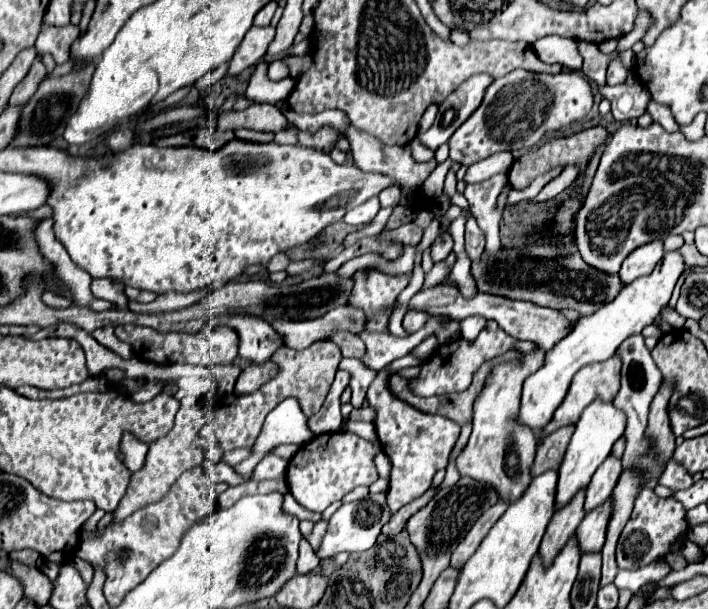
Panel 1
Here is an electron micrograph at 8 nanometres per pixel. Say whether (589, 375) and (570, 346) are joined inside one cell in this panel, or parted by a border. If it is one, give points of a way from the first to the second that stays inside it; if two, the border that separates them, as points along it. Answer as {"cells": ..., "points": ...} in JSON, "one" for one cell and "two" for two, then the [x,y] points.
{"cells":"two","points":[[539,433],[550,423],[554,412],[564,401],[574,376],[584,366],[594,362],[609,360],[617,353]]}

